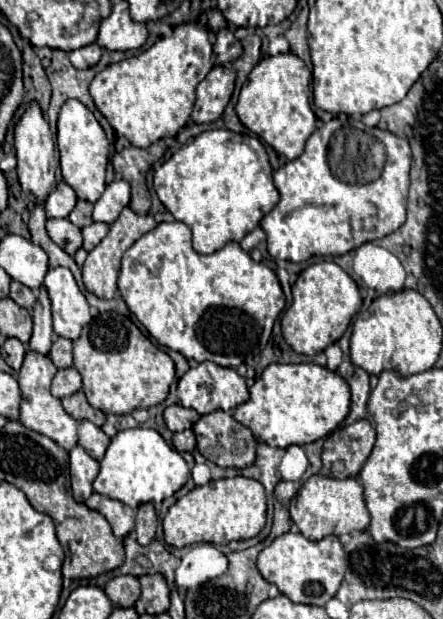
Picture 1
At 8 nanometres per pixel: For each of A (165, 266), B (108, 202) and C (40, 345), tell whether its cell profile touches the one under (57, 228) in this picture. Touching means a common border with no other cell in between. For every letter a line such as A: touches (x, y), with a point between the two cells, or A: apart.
A: apart
B: apart
C: apart

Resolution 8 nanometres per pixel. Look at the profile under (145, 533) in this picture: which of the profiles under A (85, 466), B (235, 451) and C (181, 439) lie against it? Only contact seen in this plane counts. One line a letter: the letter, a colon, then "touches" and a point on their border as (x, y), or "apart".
A: apart
B: apart
C: apart

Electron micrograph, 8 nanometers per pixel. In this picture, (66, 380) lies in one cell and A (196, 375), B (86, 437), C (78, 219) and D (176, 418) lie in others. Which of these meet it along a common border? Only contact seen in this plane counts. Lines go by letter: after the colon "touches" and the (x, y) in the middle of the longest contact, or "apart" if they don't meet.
A: apart
B: apart
C: apart
D: apart

